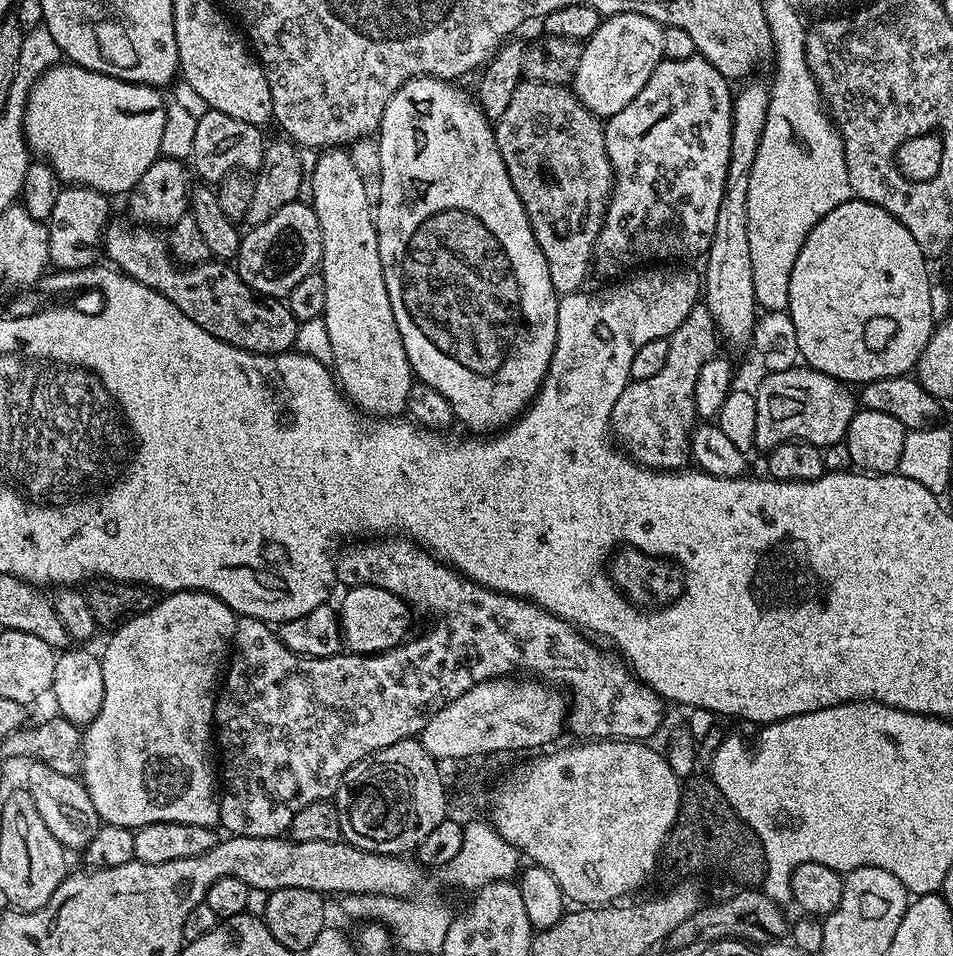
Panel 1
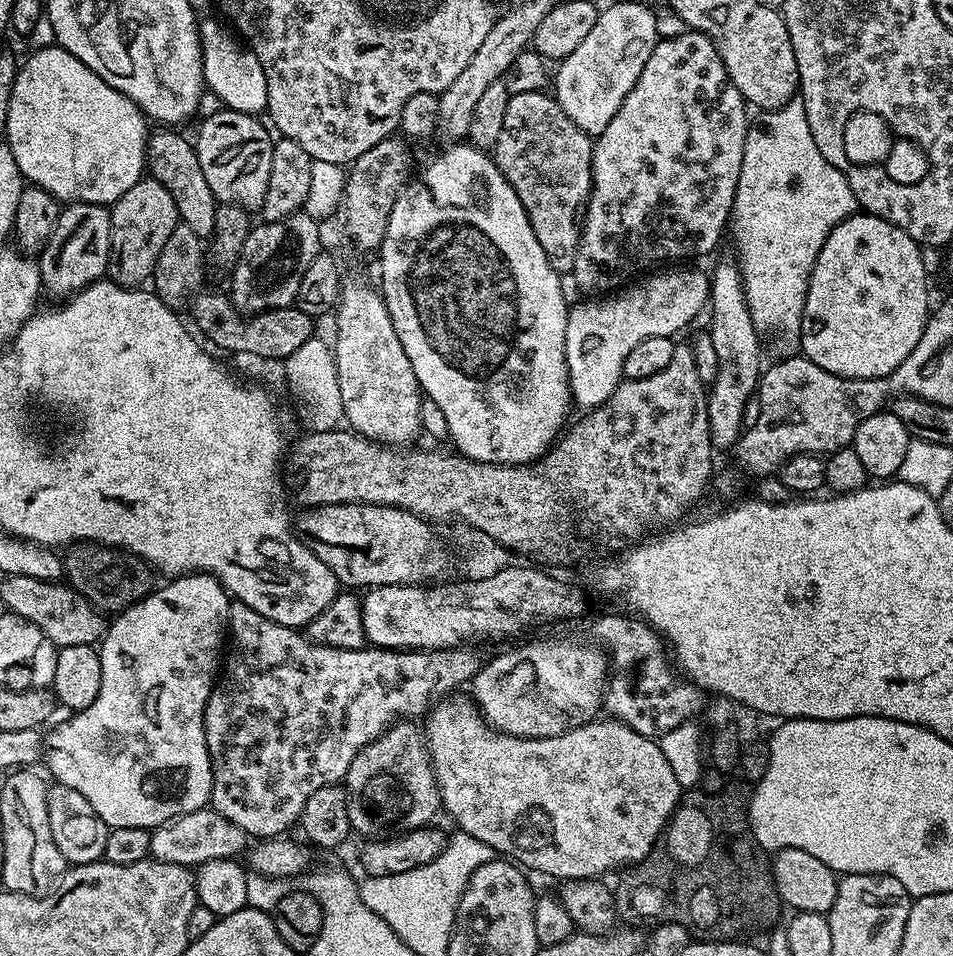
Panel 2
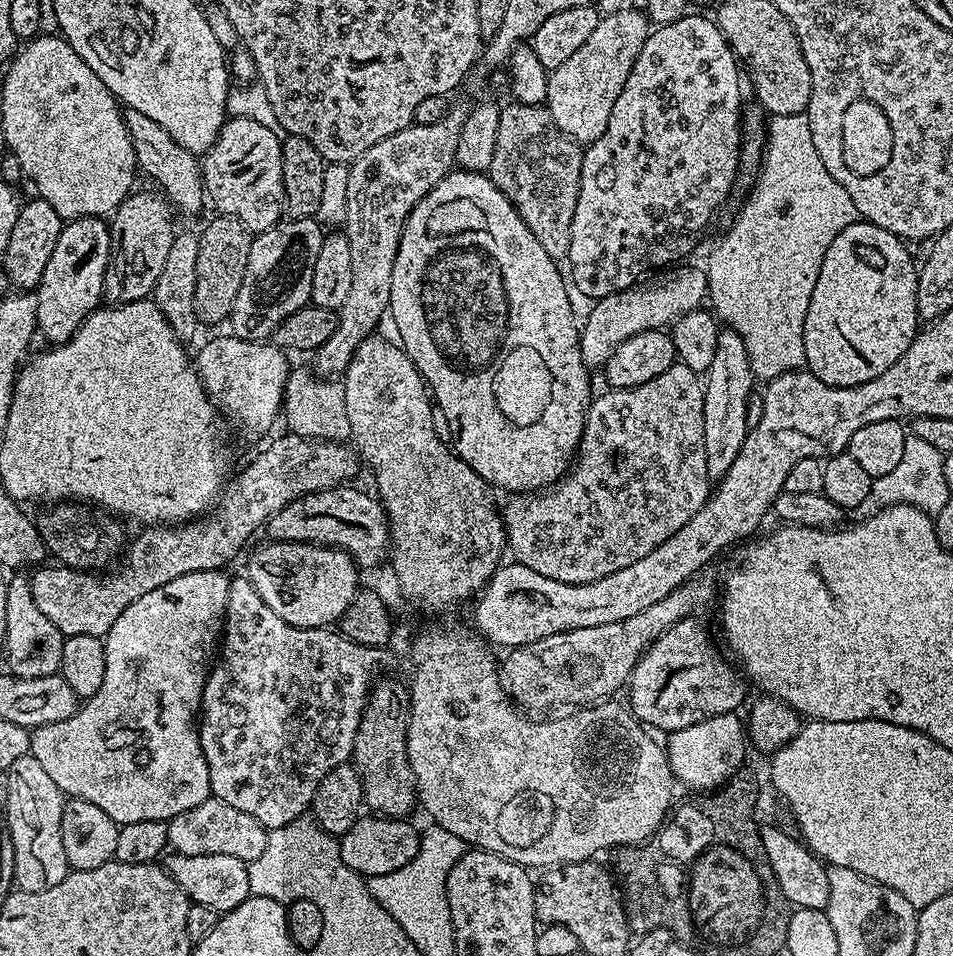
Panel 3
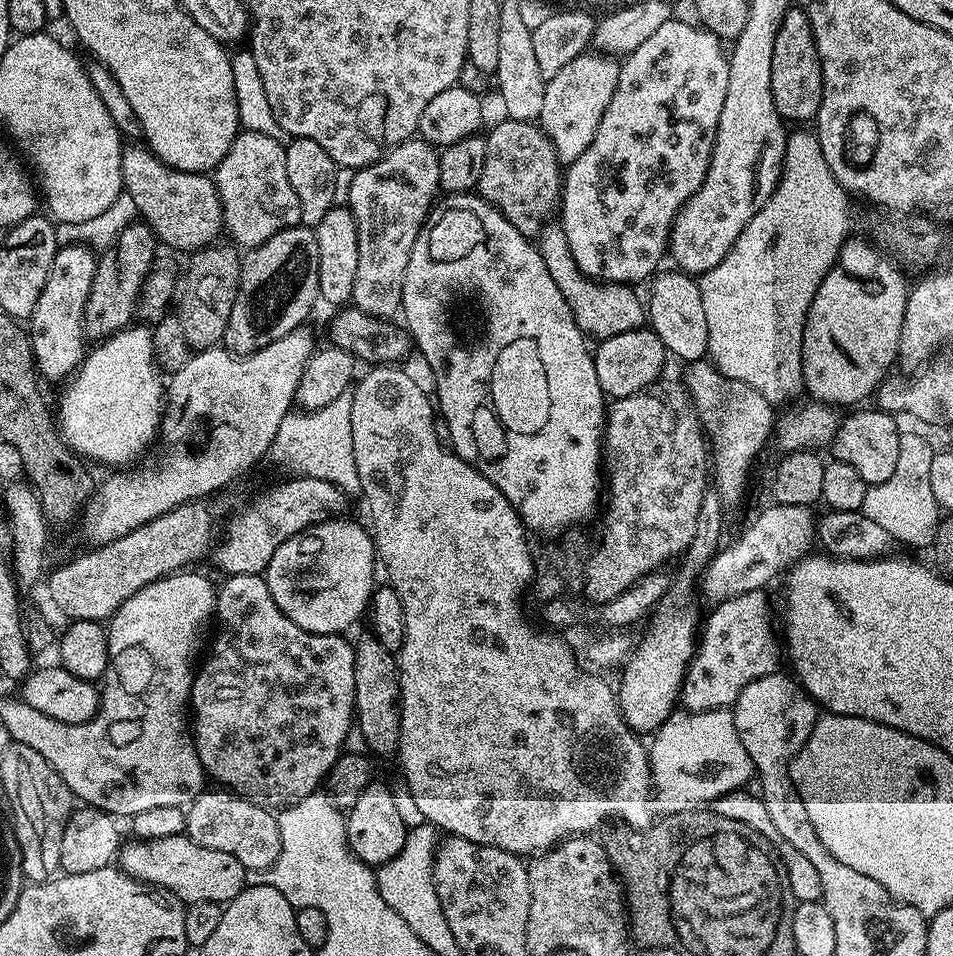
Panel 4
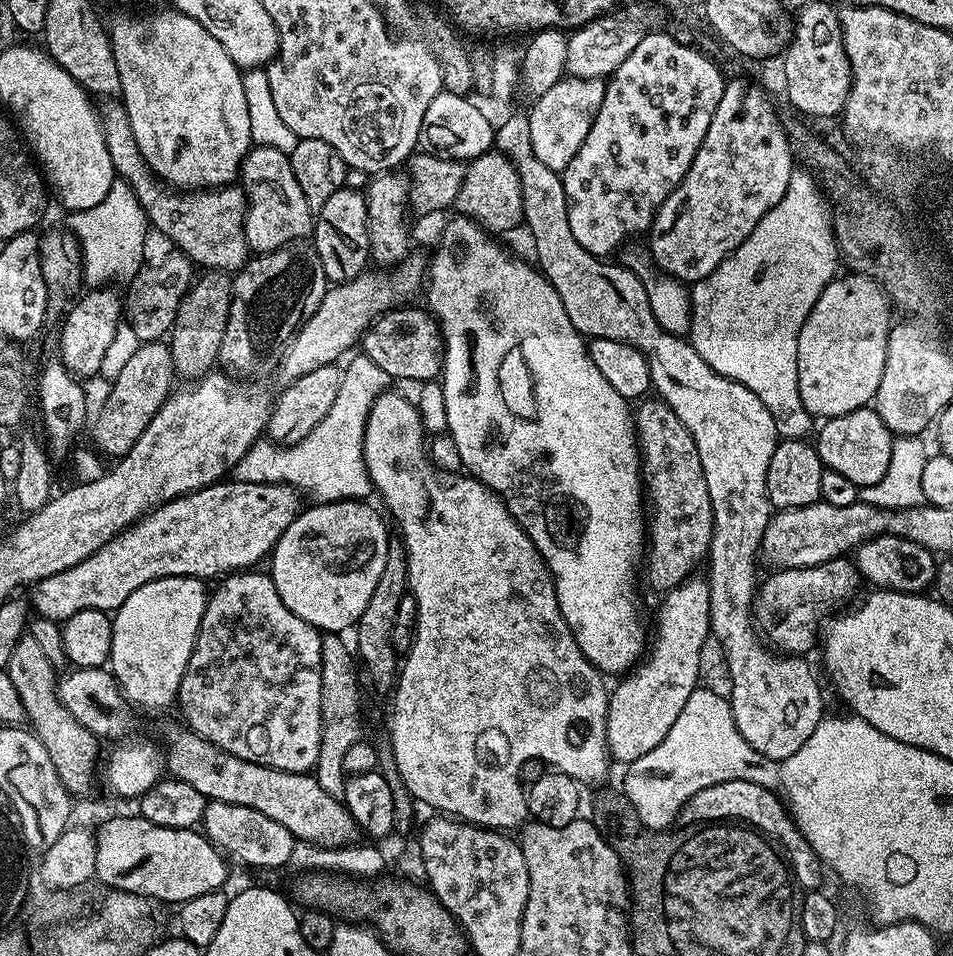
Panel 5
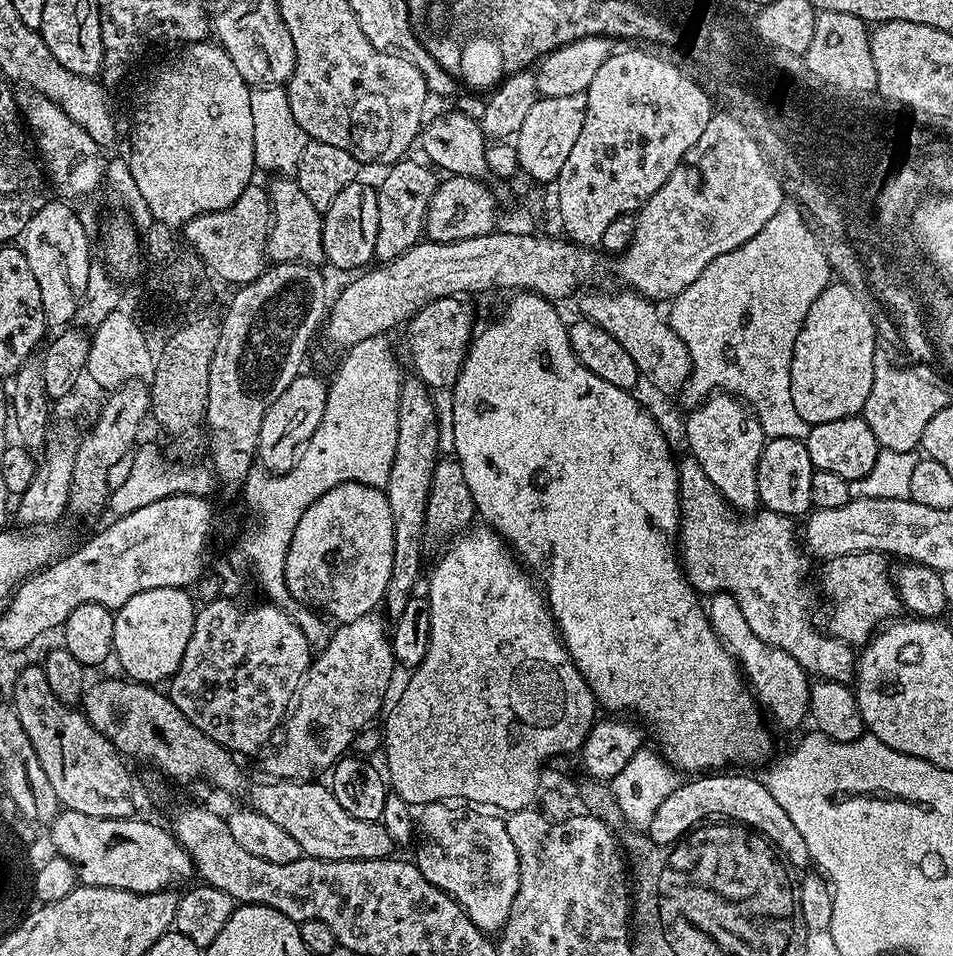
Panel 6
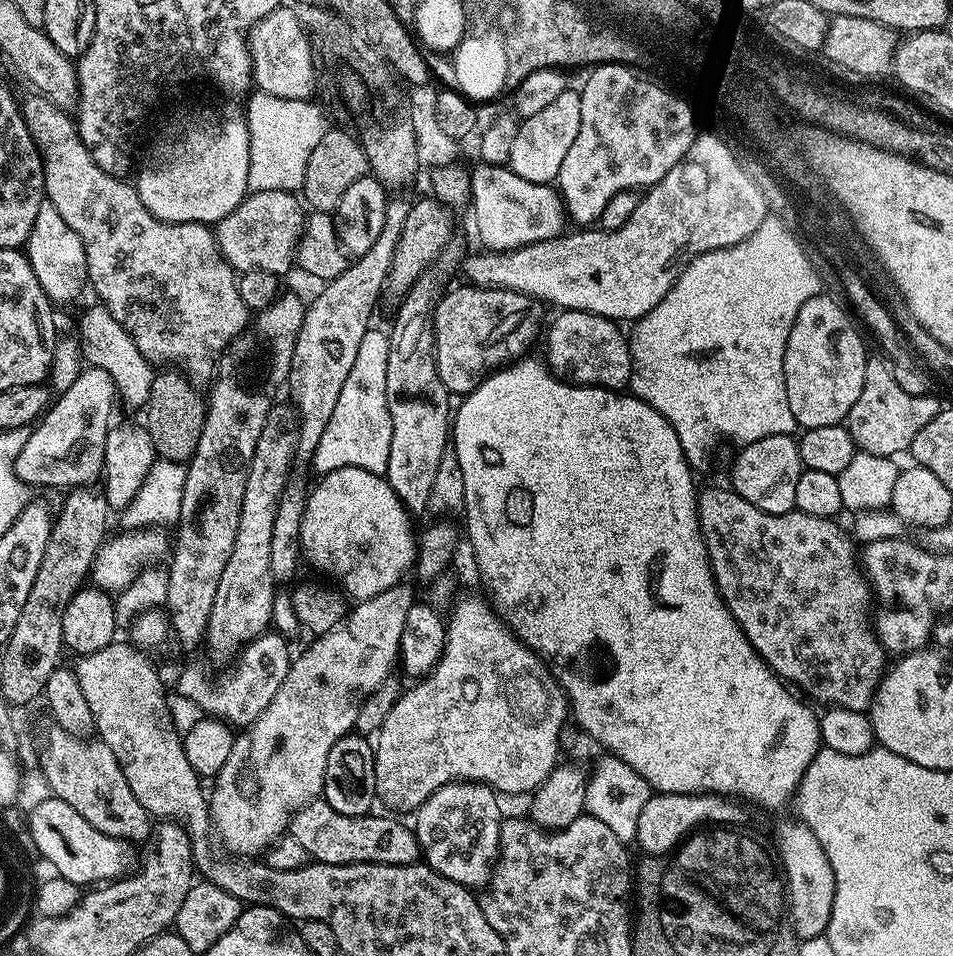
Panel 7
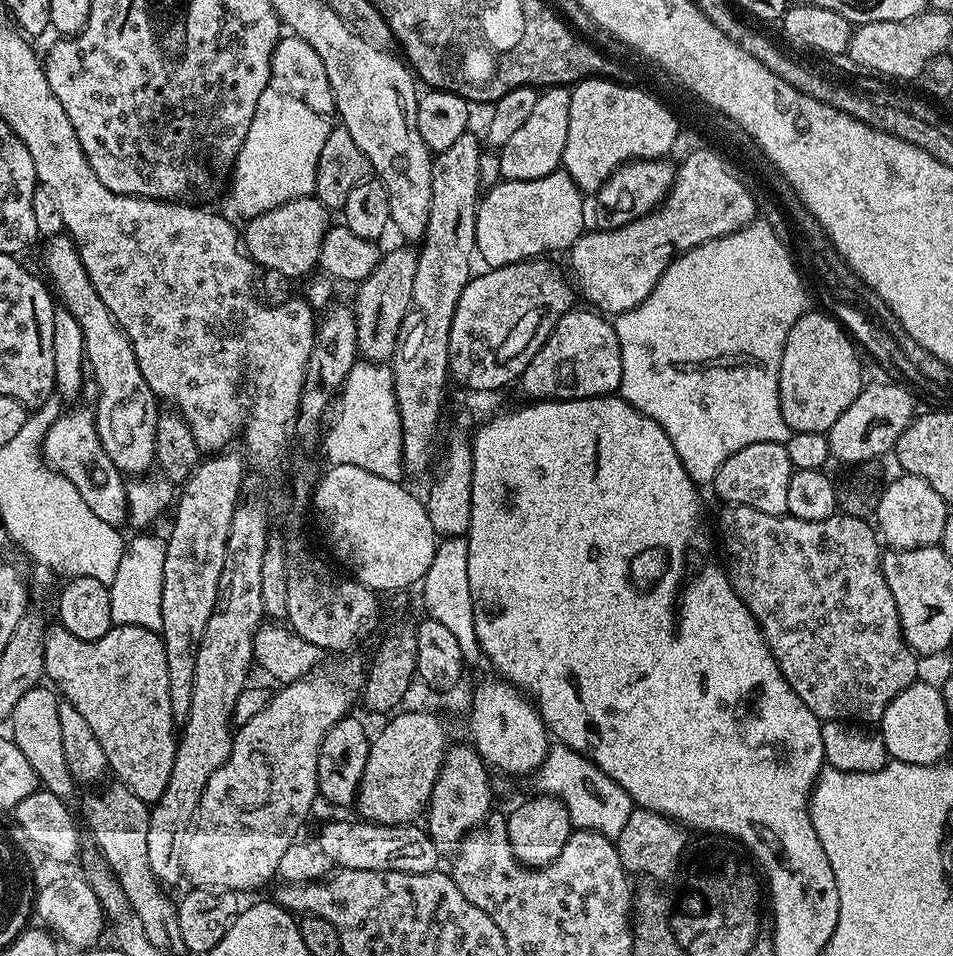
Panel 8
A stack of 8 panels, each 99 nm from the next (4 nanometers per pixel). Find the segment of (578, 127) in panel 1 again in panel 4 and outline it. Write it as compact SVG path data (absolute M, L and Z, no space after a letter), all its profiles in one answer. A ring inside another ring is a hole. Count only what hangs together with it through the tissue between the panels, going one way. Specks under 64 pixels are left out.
M507 118L501 119L501 121L501 124L498 125L492 133L487 133L486 136L488 149L486 150L486 163L482 165L482 178L478 185L478 194L486 203L495 206L495 208L511 222L514 226L514 230L518 230L521 234L529 238L536 238L539 237L540 231L542 231L544 225L549 223L550 216L548 216L548 212L555 213L560 207L560 201L562 199L562 165L558 154L554 150L554 146L550 142L550 138L544 132L544 129L540 127L539 123L530 120L518 122L517 120L509 120Z

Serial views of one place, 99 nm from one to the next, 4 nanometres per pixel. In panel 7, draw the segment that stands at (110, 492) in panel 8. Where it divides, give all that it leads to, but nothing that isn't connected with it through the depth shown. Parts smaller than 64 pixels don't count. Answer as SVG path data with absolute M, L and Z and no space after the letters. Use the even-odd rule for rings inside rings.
M87 365L77 381L59 393L48 411L29 431L25 446L15 459L15 473L30 488L90 486L103 473L107 434L112 425L112 404L118 393L112 376L103 368Z

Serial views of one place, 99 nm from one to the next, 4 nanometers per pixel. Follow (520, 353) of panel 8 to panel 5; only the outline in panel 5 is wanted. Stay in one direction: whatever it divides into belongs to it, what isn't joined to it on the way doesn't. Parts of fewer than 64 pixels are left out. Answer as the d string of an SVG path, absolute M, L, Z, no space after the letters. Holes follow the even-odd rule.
M401 306L378 317L362 337L362 354L375 362L393 380L418 380L417 382L435 381L441 375L444 366L444 335L440 333L439 323L431 312L423 307Z

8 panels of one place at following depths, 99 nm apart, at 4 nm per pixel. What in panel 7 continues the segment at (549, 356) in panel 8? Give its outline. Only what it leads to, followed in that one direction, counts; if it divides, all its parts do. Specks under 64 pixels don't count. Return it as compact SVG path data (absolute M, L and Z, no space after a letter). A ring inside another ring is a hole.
M561 311L560 316L548 328L548 356L546 363L554 376L570 384L582 384L597 388L624 390L632 383L632 350L627 335L620 333L621 325L615 320L589 312Z

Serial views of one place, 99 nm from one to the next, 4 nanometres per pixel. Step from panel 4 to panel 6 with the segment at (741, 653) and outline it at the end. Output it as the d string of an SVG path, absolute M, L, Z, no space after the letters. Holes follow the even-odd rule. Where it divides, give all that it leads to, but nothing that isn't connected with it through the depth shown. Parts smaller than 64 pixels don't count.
M859 552L858 554L842 554L841 556L835 556L833 560L823 561L822 567L824 567L824 569L822 569L820 572L821 589L819 588L819 591L822 593L822 596L822 591L824 591L824 596L826 599L828 599L828 628L826 627L827 635L837 636L838 639L840 639L842 642L846 642L847 644L851 644L853 646L863 646L872 639L877 629L879 629L881 626L887 625L893 618L899 617L901 615L902 605L900 603L899 594L896 592L896 588L892 584L893 569L891 567L888 568L888 564L890 564L889 557L885 556L882 552Z

